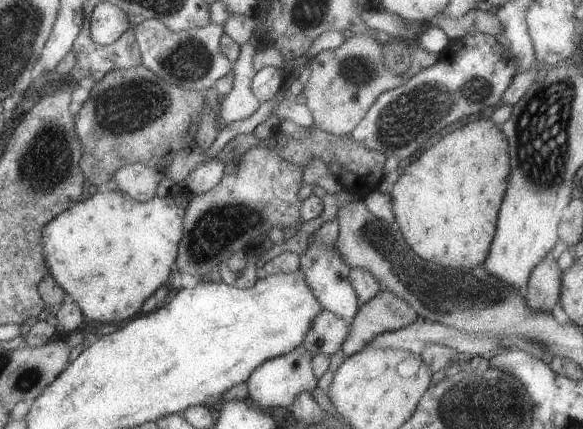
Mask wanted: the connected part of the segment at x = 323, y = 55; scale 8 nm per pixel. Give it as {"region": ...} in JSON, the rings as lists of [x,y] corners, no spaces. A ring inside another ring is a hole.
{"region":[[[360,33],[347,37],[336,49],[317,53],[307,63],[310,77],[304,85],[305,106],[312,116],[312,126],[333,136],[349,135],[361,122],[373,101],[385,91],[397,88],[419,71],[434,65],[440,58],[438,53],[428,53],[415,44],[411,51],[409,68],[401,75],[394,75],[382,62],[384,51],[370,36]]]}

